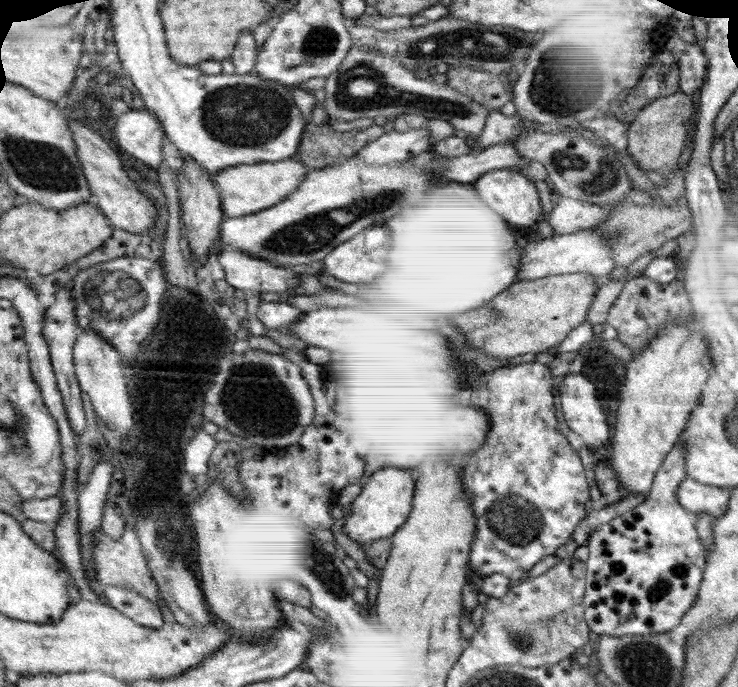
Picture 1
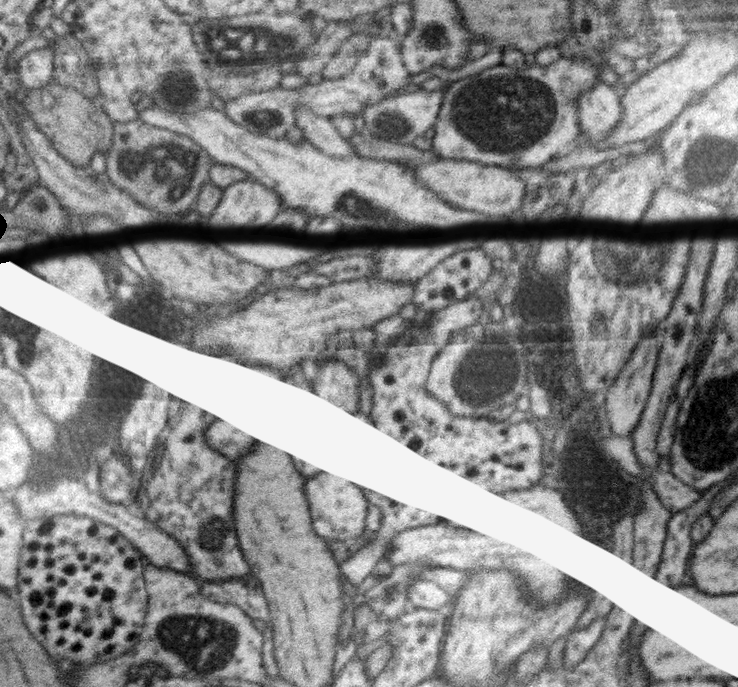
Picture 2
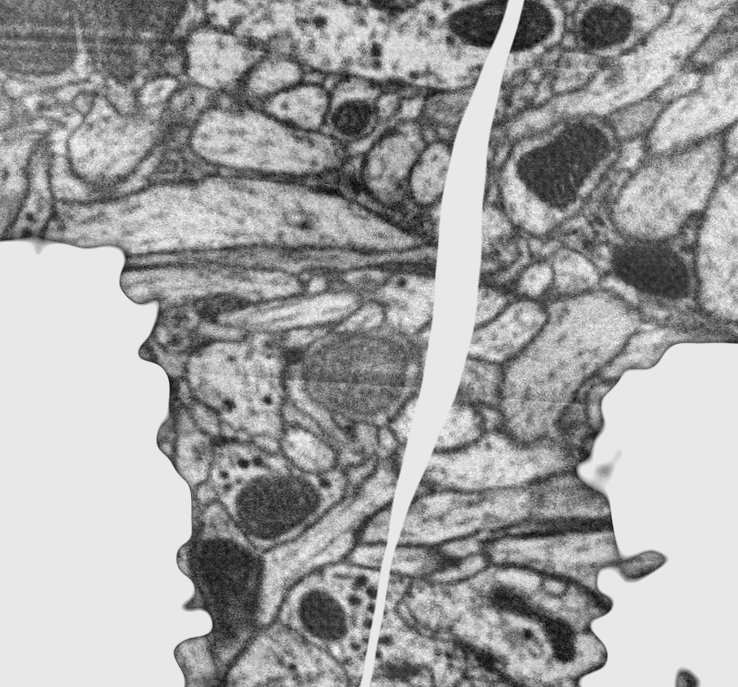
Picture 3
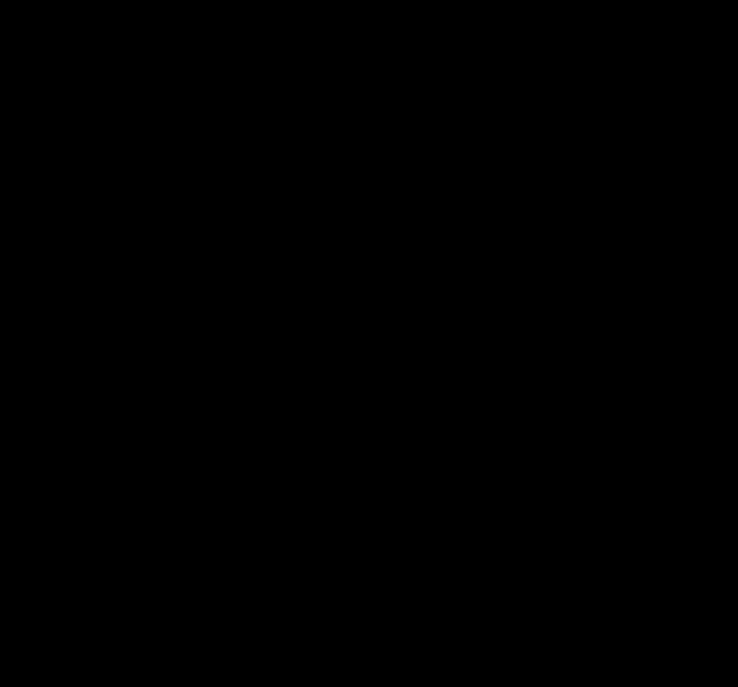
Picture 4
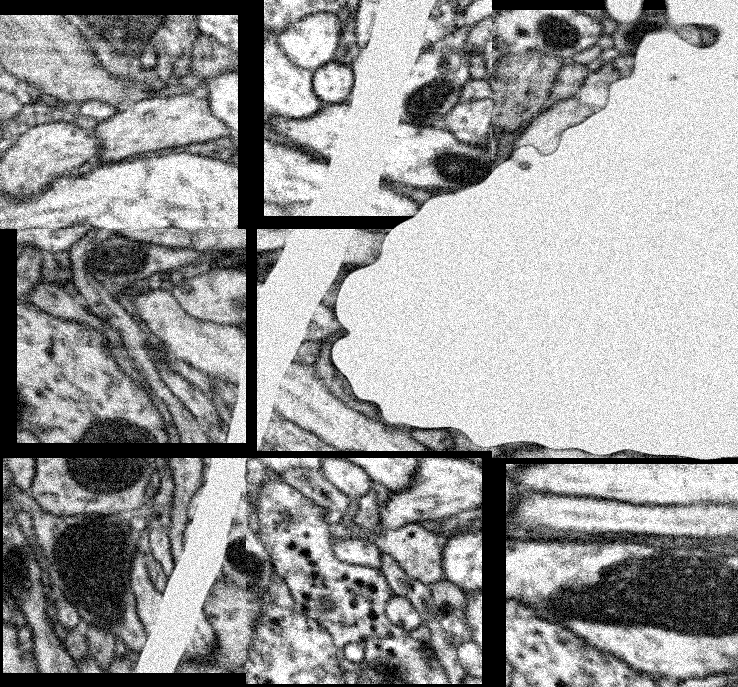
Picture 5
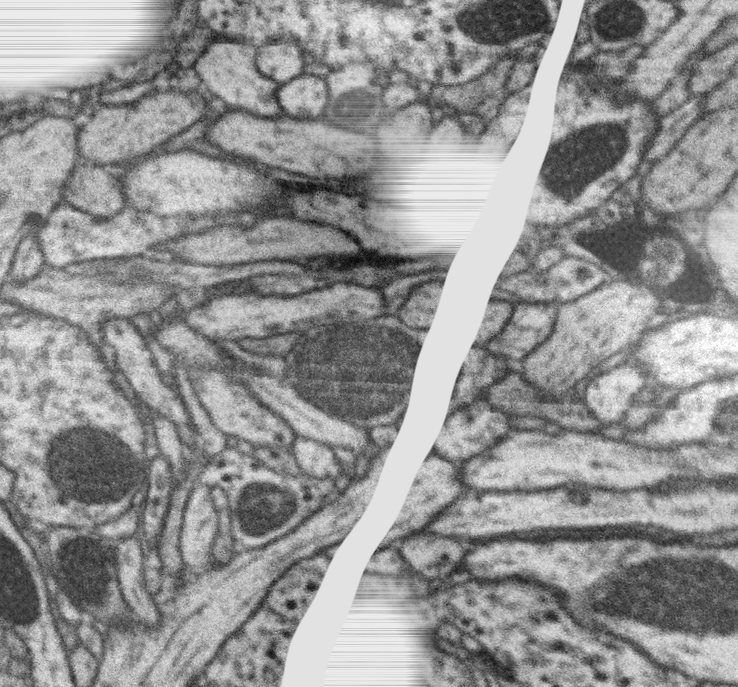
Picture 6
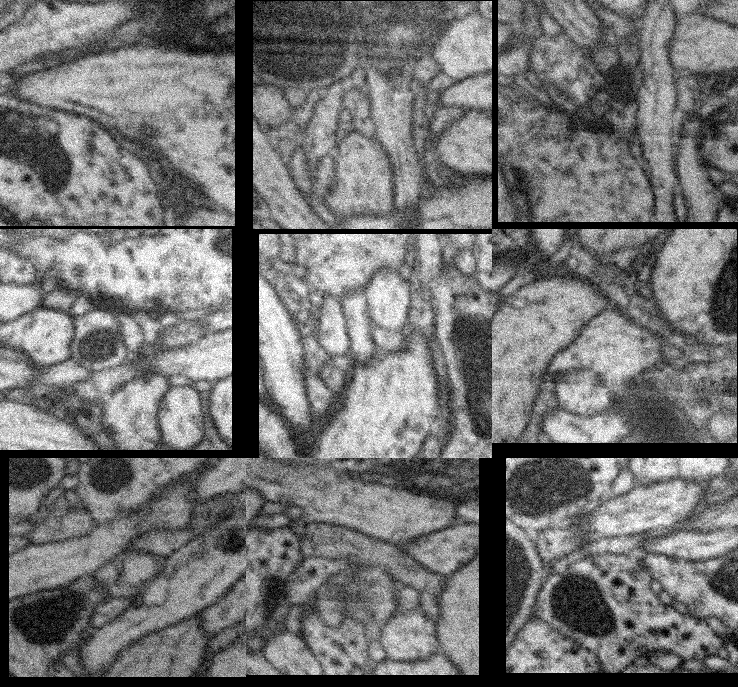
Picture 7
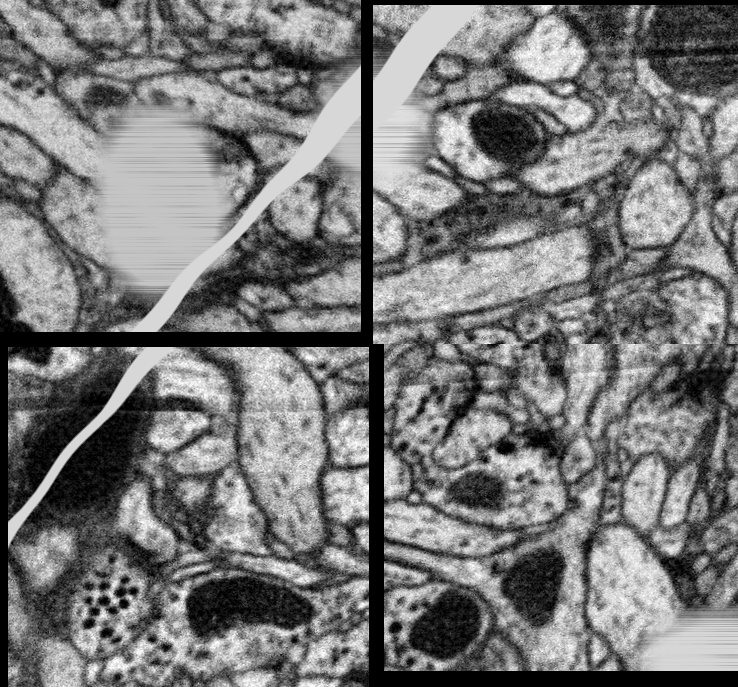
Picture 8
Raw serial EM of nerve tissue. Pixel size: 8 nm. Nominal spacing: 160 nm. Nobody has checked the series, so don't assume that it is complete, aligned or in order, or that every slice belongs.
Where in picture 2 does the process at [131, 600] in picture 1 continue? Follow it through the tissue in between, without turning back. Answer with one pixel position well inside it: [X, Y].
[585, 639]

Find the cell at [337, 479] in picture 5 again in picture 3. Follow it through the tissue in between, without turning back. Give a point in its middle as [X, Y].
[308, 451]

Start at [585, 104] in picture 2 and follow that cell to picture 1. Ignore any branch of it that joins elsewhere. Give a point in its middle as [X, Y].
[140, 133]

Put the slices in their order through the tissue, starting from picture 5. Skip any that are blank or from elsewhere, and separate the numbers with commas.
5, 6, 3, 7, 8, 2, 1

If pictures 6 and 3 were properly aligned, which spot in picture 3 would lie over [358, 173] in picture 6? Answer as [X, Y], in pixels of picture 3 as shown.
[363, 177]

